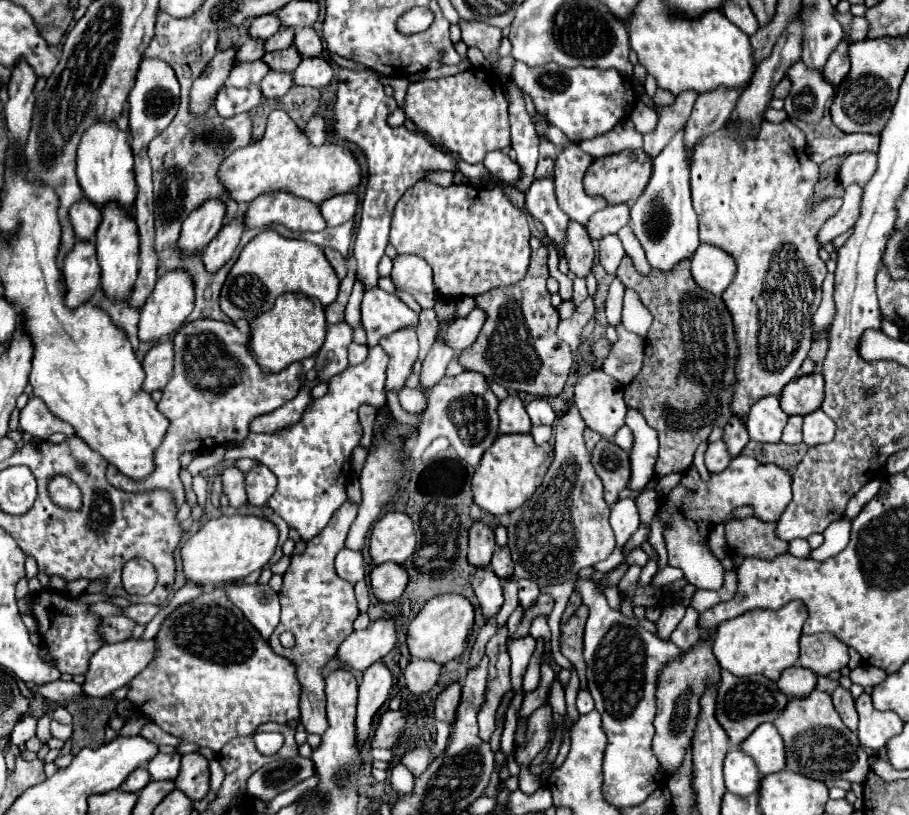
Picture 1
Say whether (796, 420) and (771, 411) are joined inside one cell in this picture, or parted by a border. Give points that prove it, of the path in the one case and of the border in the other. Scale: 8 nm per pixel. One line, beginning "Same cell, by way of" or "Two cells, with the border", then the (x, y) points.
Two cells, with the border (781, 442), (781, 436), (784, 427), (788, 422), (789, 416)

